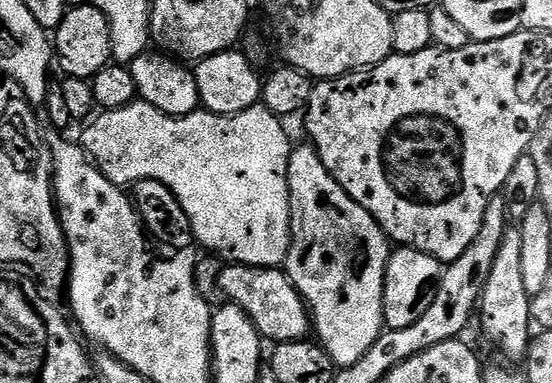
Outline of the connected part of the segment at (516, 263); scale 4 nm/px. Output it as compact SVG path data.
M505 228L498 256L483 287L478 315L487 339L496 343L508 357L523 358L532 343L532 297L526 293L522 276L522 239L519 228Z

